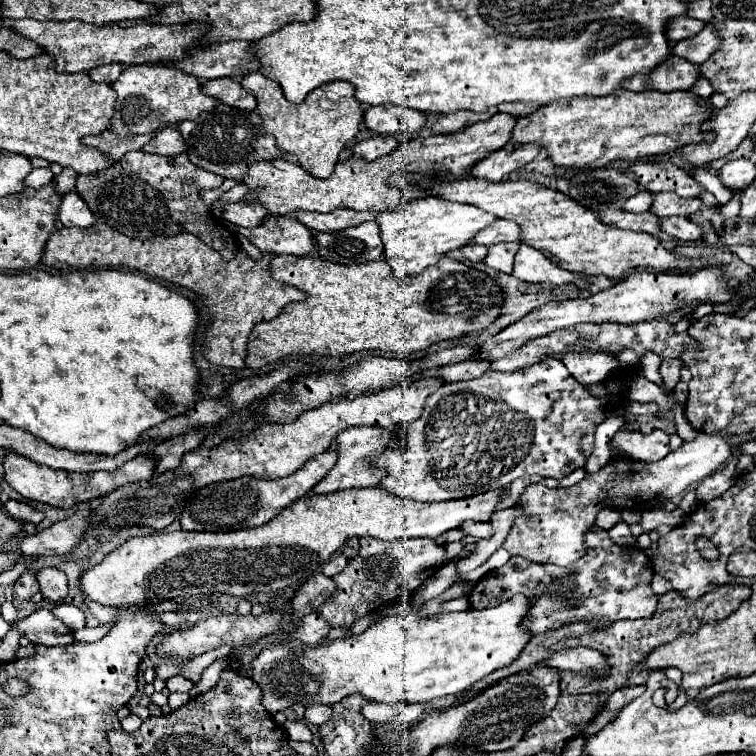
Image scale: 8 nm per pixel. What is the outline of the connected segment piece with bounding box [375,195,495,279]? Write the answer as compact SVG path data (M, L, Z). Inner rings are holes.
M419 197L401 203L395 211L385 211L377 215L377 225L381 229L381 239L385 245L385 261L391 265L391 273L397 279L419 275L423 269L435 265L449 251L463 247L479 229L491 225L495 217L479 207L453 203L441 197Z

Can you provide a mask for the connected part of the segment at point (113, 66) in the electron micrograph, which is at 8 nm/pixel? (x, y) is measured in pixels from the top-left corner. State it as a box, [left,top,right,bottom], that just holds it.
[87,63,123,83]

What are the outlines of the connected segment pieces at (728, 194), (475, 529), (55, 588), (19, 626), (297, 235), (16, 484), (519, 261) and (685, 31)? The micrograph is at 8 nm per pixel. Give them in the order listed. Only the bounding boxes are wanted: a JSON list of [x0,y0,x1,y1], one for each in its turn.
[[691,167,733,205],[460,522,493,538],[37,567,67,601],[11,609,73,647],[237,215,315,255],[3,453,157,507],[513,245,589,289],[665,17,705,43]]

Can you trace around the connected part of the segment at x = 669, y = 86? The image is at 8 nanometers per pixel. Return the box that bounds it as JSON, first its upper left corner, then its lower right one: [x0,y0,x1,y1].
[647,55,699,91]

